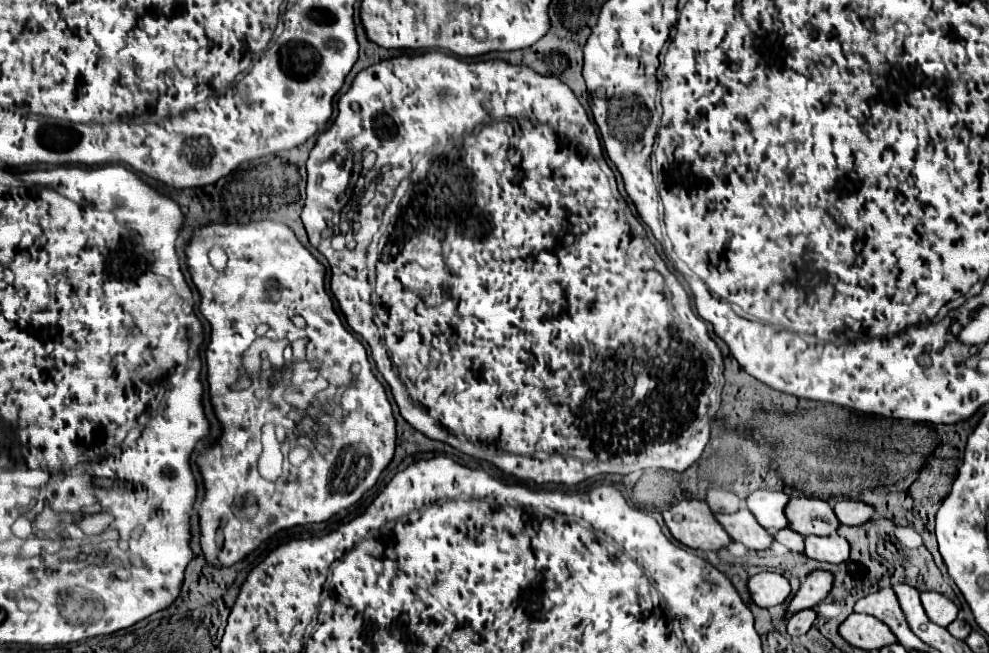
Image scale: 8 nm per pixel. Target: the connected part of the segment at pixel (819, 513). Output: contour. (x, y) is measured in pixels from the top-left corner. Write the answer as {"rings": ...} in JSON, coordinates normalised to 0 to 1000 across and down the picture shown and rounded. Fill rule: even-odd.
{"rings":[[[801,761],[793,776],[793,789],[797,795],[797,810],[809,816],[811,822],[841,819],[849,804],[843,792],[839,770],[825,761]]]}

